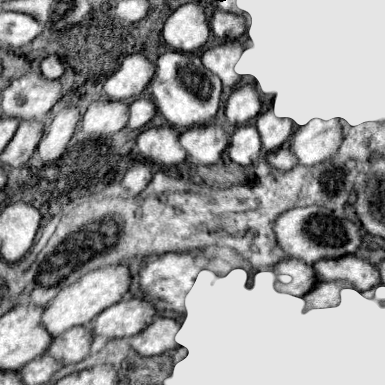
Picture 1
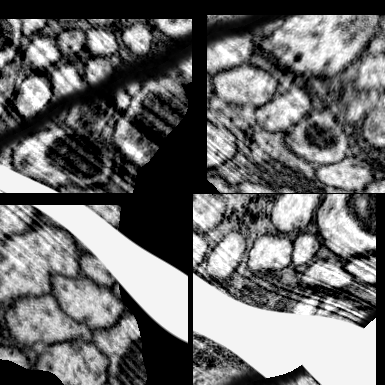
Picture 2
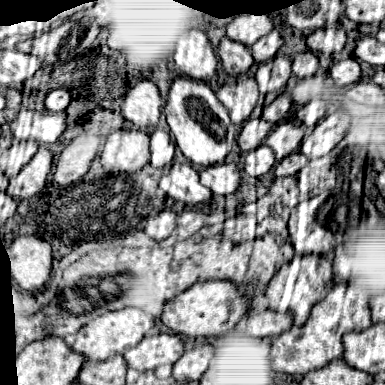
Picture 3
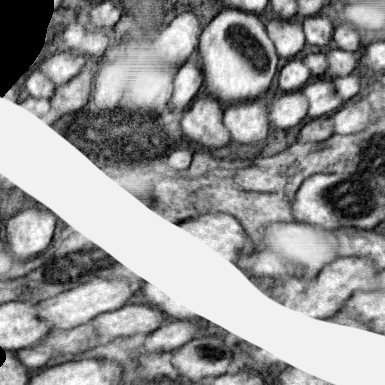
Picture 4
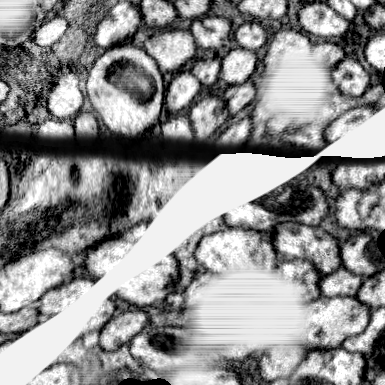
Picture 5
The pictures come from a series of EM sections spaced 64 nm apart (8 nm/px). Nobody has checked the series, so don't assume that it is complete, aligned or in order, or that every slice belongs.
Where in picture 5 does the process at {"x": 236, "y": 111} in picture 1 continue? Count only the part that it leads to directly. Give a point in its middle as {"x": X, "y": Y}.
{"x": 183, "y": 93}

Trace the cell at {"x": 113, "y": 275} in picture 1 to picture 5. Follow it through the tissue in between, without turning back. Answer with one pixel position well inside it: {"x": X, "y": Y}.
{"x": 14, "y": 290}

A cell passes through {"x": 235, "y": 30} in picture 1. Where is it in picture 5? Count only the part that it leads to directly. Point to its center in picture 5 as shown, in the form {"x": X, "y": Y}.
{"x": 158, "y": 13}

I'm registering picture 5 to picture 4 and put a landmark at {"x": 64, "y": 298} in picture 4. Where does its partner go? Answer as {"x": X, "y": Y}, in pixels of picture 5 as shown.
{"x": 13, "y": 272}

